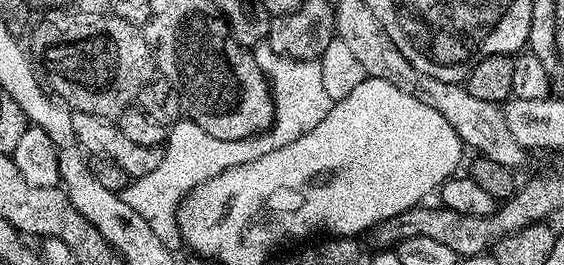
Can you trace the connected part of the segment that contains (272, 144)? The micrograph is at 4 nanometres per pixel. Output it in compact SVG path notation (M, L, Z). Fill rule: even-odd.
M267 41L257 43L251 52L258 69L262 69L268 78L272 93L274 119L271 127L251 139L222 141L210 137L206 129L198 126L193 119L182 117L167 128L164 156L162 161L158 161L158 169L146 173L146 177L131 180L122 192L126 205L142 216L142 221L150 225L150 233L154 233L154 237L158 237L158 241L162 241L162 245L169 249L179 248L182 243L180 228L176 226L176 209L199 183L234 165L246 165L274 149L282 149L282 145L290 145L290 141L298 141L302 133L310 133L310 129L314 129L314 125L318 125L318 121L322 121L322 117L326 117L332 108L334 100L326 97L319 61L288 59L285 55L274 53Z

